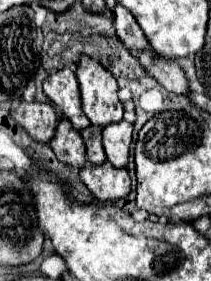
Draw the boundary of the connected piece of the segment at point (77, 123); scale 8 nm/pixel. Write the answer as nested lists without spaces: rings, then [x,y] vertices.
[[[61,68],[55,74],[51,74],[43,82],[43,92],[49,96],[49,100],[61,108],[63,116],[69,118],[75,130],[83,130],[89,126],[89,120],[81,108],[81,92],[79,82],[75,78],[75,72],[69,68]]]

